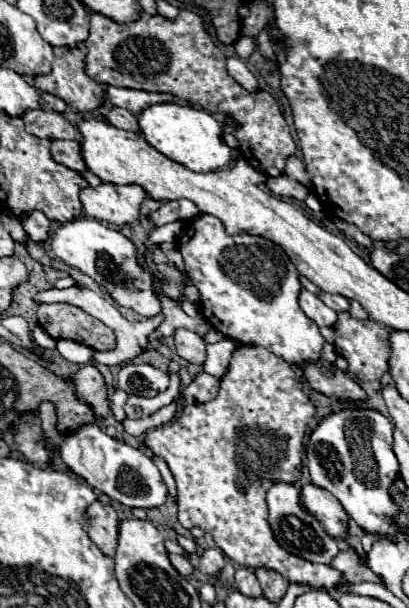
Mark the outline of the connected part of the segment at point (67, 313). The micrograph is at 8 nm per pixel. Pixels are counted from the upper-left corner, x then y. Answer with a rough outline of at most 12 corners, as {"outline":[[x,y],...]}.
{"outline":[[40,304],[40,326],[94,350],[112,330],[72,304]]}

